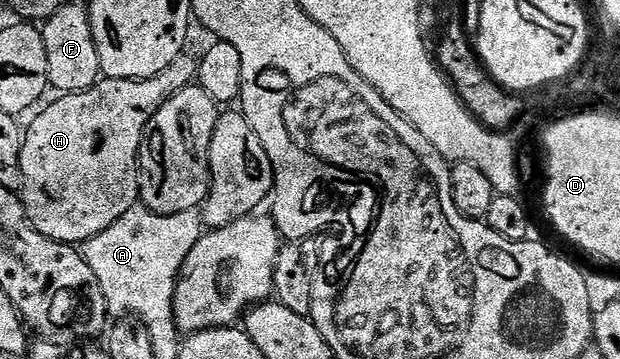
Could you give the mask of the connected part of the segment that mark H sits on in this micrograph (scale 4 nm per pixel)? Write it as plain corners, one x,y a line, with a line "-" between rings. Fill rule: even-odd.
181,54
178,58
174,58
174,62
170,62
170,66
166,66
166,70
154,74
148,80
110,80
104,78
90,90
61,95
56,98
60,100
54,101
45,112
37,111
35,113
37,116
33,118
32,125
29,128
27,125
24,132
24,145
20,155
22,158
22,199
29,222
43,236
56,240
60,244
83,245
85,241
102,234
104,230
114,225
118,218
122,218
131,207
138,204
140,200
140,143
144,137
144,128
150,122
150,118
156,116
156,111
166,102
170,102
170,98
174,98
174,94
178,94
183,88
193,87
198,76
198,60
195,55
193,57
188,55

